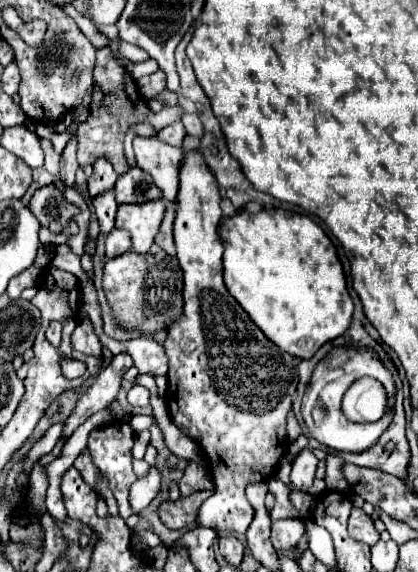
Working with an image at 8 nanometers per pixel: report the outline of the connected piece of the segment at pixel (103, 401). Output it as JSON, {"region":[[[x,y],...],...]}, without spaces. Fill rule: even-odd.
{"region":[[[121,352],[117,354],[111,364],[107,368],[103,368],[99,372],[99,376],[95,378],[95,382],[91,384],[91,388],[87,390],[87,394],[81,396],[81,400],[77,402],[75,410],[71,412],[71,416],[67,418],[67,424],[65,424],[65,430],[63,430],[63,436],[71,436],[71,432],[83,424],[91,414],[107,408],[111,402],[117,400],[117,392],[119,392],[119,386],[121,386],[121,380],[123,380],[123,374],[133,366],[133,360],[129,354]]]}

